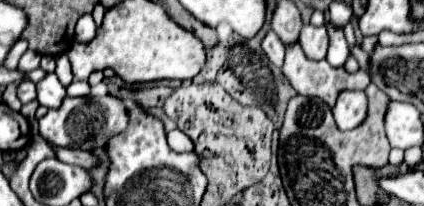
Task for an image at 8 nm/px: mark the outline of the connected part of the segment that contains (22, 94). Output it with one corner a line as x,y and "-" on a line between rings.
23,80
19,86
17,86
17,96
23,104
31,102
37,98
37,92
35,92
35,84
31,80

